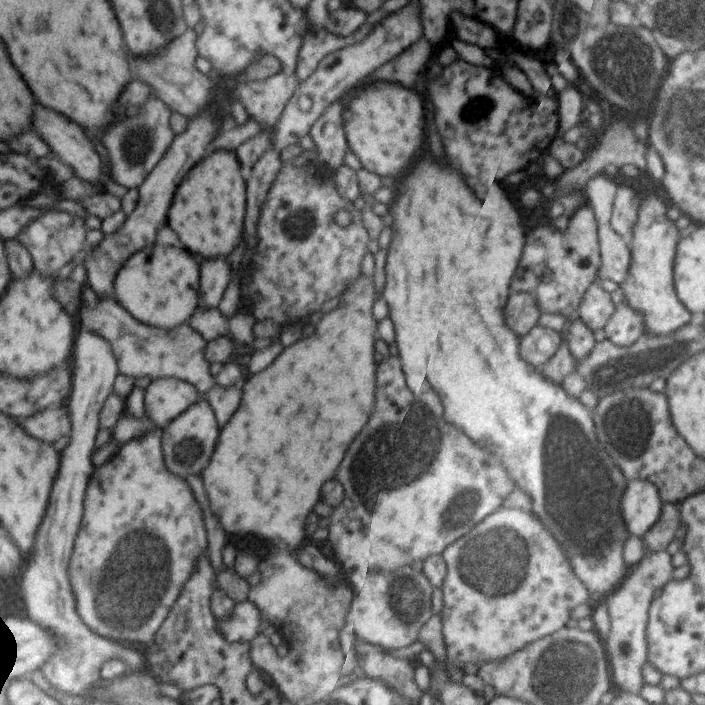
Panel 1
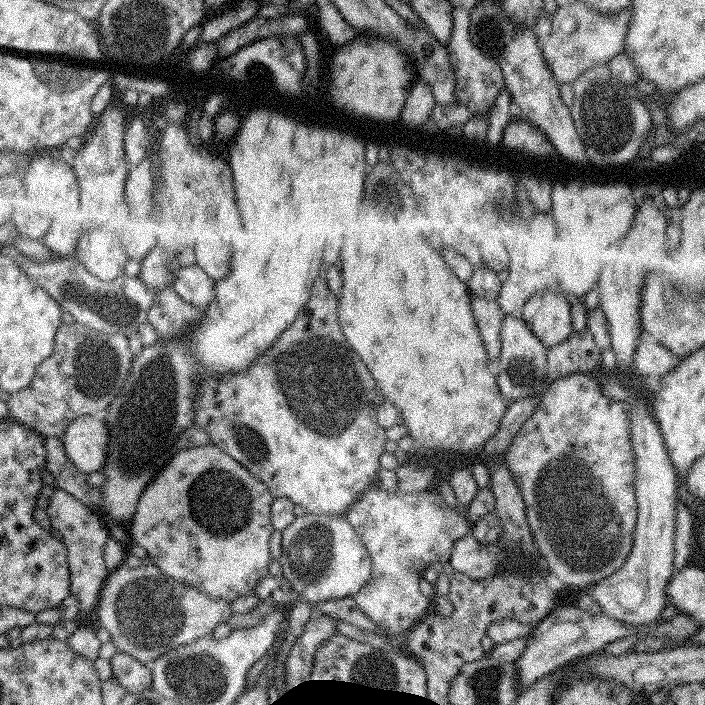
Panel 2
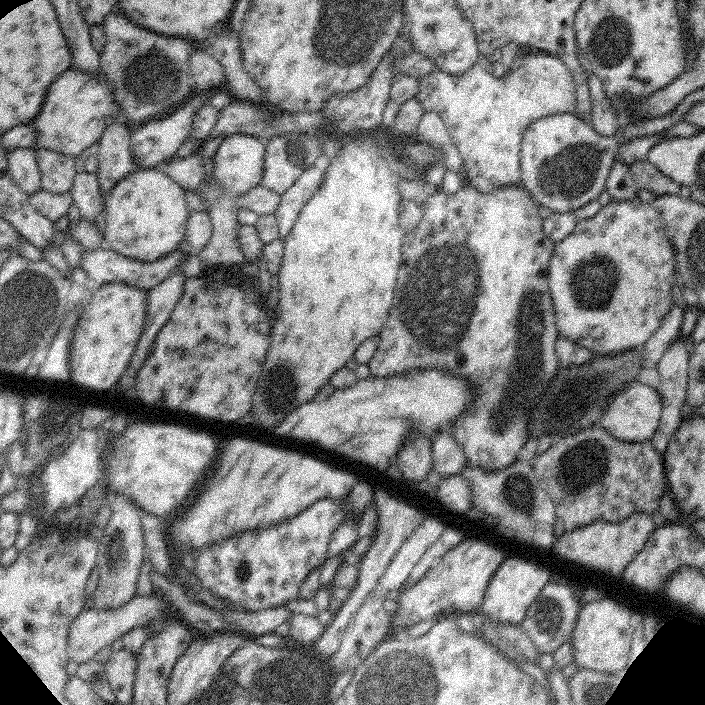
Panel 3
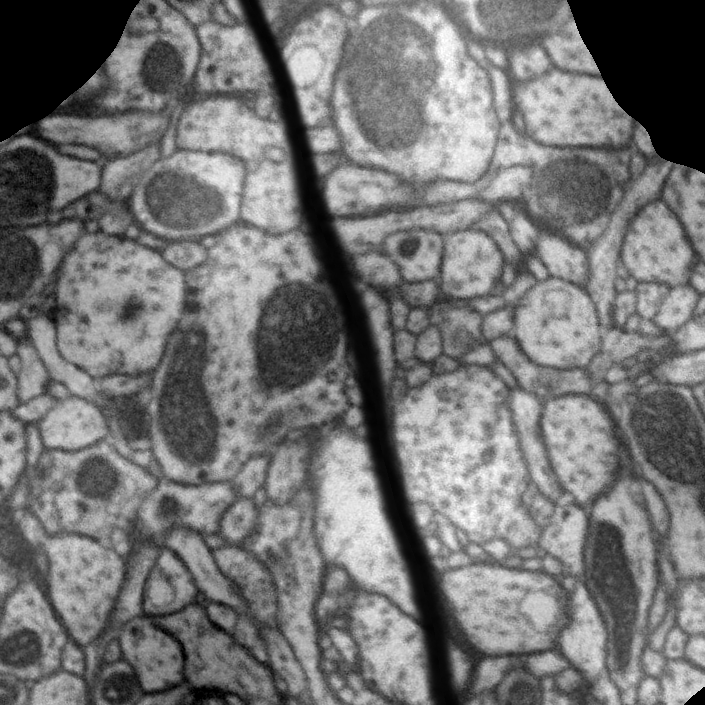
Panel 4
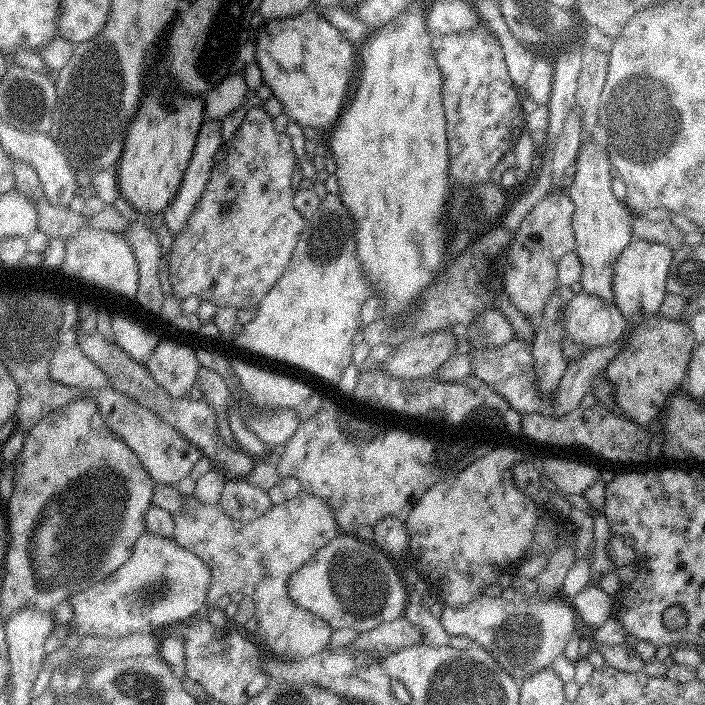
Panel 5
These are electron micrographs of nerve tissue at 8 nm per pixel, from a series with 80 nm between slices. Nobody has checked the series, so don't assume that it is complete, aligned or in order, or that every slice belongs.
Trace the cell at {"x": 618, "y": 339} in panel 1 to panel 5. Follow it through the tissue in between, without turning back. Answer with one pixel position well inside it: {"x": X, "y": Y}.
{"x": 592, "y": 323}

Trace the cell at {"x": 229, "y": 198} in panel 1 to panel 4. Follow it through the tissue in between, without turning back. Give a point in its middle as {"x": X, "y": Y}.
{"x": 585, "y": 455}

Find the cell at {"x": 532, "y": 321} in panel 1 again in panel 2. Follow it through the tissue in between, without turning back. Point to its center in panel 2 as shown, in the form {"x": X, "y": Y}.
{"x": 212, "y": 254}

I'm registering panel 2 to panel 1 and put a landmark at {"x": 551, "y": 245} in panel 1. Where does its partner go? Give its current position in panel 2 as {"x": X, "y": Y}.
{"x": 203, "y": 179}

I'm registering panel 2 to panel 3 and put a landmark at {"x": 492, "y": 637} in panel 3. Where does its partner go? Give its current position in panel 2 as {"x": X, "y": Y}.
{"x": 37, "y": 150}

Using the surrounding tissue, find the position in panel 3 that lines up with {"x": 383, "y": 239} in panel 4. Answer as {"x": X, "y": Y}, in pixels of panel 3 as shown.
{"x": 316, "y": 155}

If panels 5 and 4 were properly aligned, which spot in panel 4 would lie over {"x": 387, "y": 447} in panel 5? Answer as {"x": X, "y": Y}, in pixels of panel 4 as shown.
{"x": 251, "y": 312}

